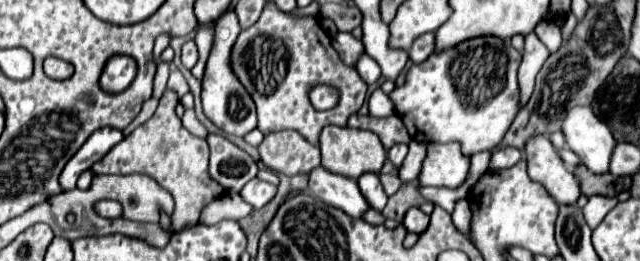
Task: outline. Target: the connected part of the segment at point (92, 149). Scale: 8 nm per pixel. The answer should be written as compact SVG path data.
M99 128L89 136L89 140L77 150L77 154L65 164L59 184L63 190L73 190L79 174L87 168L91 168L97 160L101 160L115 144L123 140L123 132L117 128Z

